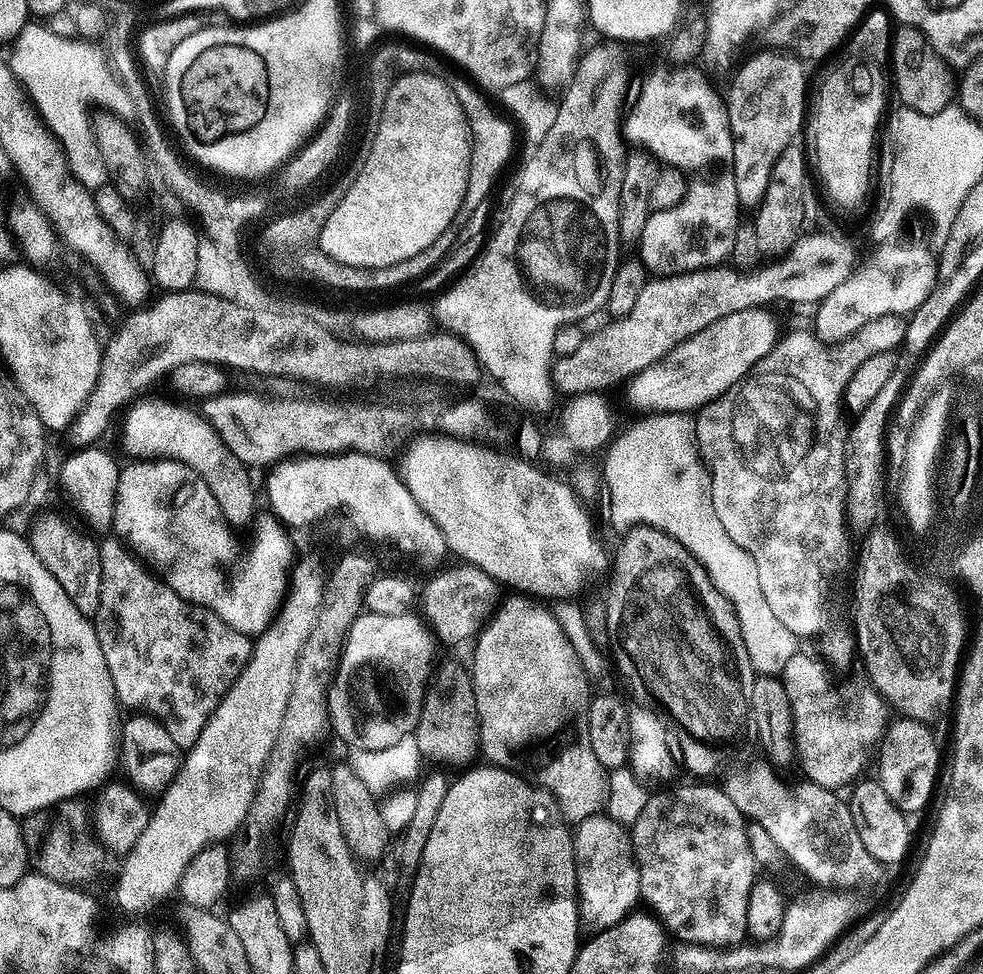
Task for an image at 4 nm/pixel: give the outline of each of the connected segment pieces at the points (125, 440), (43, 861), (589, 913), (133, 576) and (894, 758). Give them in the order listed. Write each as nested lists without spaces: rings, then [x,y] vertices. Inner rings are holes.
[[[148,398],[129,403],[123,413],[125,416],[124,425],[120,428],[120,444],[128,458],[137,461],[176,460],[184,464],[194,470],[194,474],[198,474],[206,486],[210,486],[210,494],[214,494],[229,525],[247,525],[257,515],[256,492],[252,489],[253,473],[248,465],[230,454],[226,442],[218,438],[218,430],[214,430],[214,426],[210,426],[210,422],[197,409],[196,412],[192,409],[195,407],[183,403],[171,404],[168,400],[144,399]]]
[[[73,798],[57,801],[52,808],[44,809],[48,825],[34,844],[27,844],[29,863],[35,873],[73,886],[81,885],[97,874],[106,852],[92,833],[88,812],[82,803],[81,799]]]
[[[607,814],[579,821],[574,828],[572,849],[576,855],[576,898],[580,905],[581,925],[585,929],[592,928],[588,930],[599,930],[625,920],[640,900],[640,879],[632,857],[632,841],[625,825],[612,820]]]
[[[111,539],[99,541],[102,598],[98,602],[94,623],[98,646],[102,646],[102,658],[106,658],[106,670],[110,670],[114,682],[116,699],[123,707],[125,704],[132,708],[128,710],[153,716],[180,749],[190,749],[194,742],[198,742],[202,726],[206,726],[220,699],[228,693],[238,674],[242,674],[252,656],[253,637],[226,626],[226,622],[209,608],[192,604],[174,594],[155,571],[140,565],[143,563],[129,551],[123,540]]]
[[[896,718],[884,729],[884,738],[878,745],[880,773],[878,779],[890,802],[905,814],[920,812],[928,804],[936,788],[936,775],[940,772],[940,752],[936,749],[936,736],[927,724],[907,718]]]

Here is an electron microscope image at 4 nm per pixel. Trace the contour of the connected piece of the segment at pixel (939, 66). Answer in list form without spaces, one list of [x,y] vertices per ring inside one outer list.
[[[903,26],[895,29],[890,53],[890,69],[896,79],[899,103],[905,108],[913,108],[922,114],[938,114],[938,110],[949,107],[958,92],[958,80],[948,61],[934,51],[932,43],[917,28]]]

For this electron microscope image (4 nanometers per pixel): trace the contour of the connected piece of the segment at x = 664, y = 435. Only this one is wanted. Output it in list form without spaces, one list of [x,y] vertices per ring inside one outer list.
[[[654,412],[639,417],[624,433],[617,435],[607,445],[603,453],[602,465],[603,487],[608,492],[608,520],[619,530],[626,530],[639,523],[649,524],[651,528],[670,534],[710,574],[710,582],[734,606],[738,626],[742,630],[742,642],[746,646],[746,654],[750,654],[752,671],[757,674],[775,675],[783,673],[786,662],[794,658],[798,650],[798,638],[775,616],[772,608],[762,594],[762,585],[758,583],[758,569],[754,566],[754,558],[726,534],[722,522],[718,522],[718,514],[714,514],[712,501],[712,480],[708,477],[708,469],[700,458],[700,449],[696,446],[696,425],[693,417],[686,412]]]

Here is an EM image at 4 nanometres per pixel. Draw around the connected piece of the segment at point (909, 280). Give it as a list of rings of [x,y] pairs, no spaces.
[[[896,242],[881,243],[877,247],[880,249],[864,265],[861,263],[852,271],[846,278],[846,282],[842,282],[842,286],[834,286],[834,290],[830,290],[826,299],[815,305],[816,325],[814,325],[814,331],[820,340],[836,343],[839,340],[844,340],[847,336],[852,336],[863,324],[874,318],[882,318],[886,314],[907,317],[915,308],[922,306],[922,302],[926,302],[936,281],[937,253],[933,249],[931,252],[924,244],[892,243]]]

